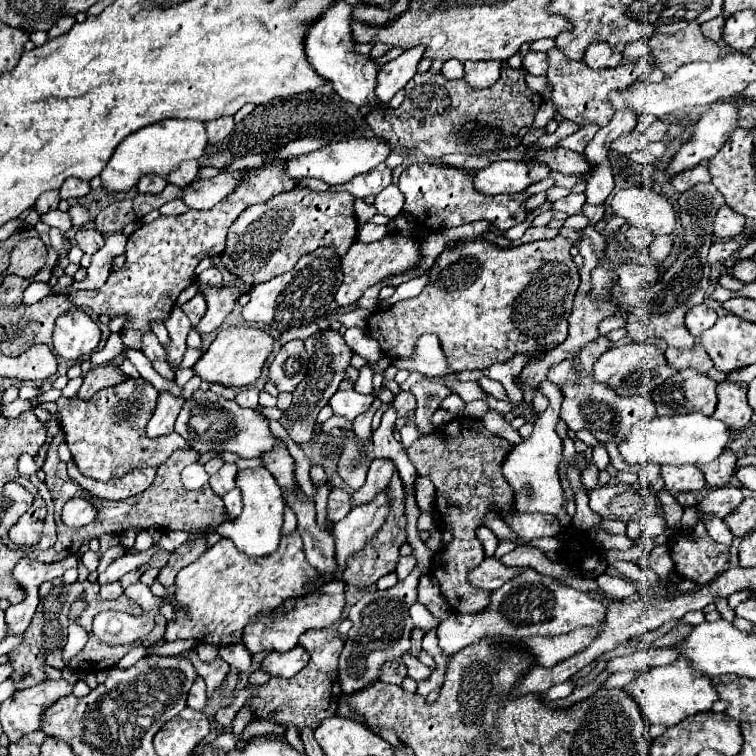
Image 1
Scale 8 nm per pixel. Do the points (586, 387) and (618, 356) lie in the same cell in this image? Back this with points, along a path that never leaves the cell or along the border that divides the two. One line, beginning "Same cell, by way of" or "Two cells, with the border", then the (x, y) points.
Two cells, with the border (612, 348), (605, 351), (593, 365), (593, 379), (597, 383), (604, 383), (606, 386), (609, 386), (621, 397), (650, 394)

